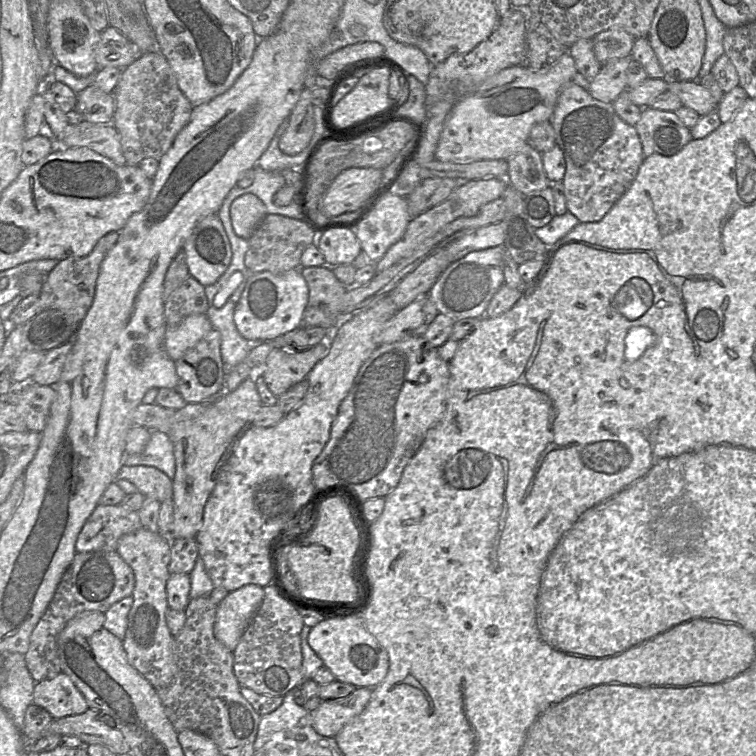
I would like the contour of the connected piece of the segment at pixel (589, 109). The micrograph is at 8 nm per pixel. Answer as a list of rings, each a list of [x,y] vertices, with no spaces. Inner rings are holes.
[[[573,81],[561,89],[550,122],[565,157],[563,185],[568,211],[580,222],[600,221],[628,190],[644,161],[636,128],[617,115],[612,103],[593,98]]]

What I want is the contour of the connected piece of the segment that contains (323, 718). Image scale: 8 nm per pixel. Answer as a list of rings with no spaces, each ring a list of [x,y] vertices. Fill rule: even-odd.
[[[355,687],[345,697],[321,700],[312,711],[314,730],[322,736],[335,737],[347,722],[363,711],[370,699],[371,690],[369,687]]]

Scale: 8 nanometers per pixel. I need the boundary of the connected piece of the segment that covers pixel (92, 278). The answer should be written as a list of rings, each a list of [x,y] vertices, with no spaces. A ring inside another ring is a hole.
[[[110,232],[98,240],[88,255],[84,257],[69,257],[59,261],[45,275],[44,283],[39,293],[42,310],[58,309],[68,317],[73,318],[74,327],[79,327],[94,300],[100,265],[117,242],[118,237],[118,232]]]

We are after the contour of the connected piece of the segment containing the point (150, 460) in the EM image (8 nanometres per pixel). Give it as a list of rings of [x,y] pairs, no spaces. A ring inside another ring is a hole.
[[[151,431],[151,438],[143,450],[136,455],[126,455],[124,465],[152,466],[165,473],[171,480],[176,473],[173,444],[168,433]]]

